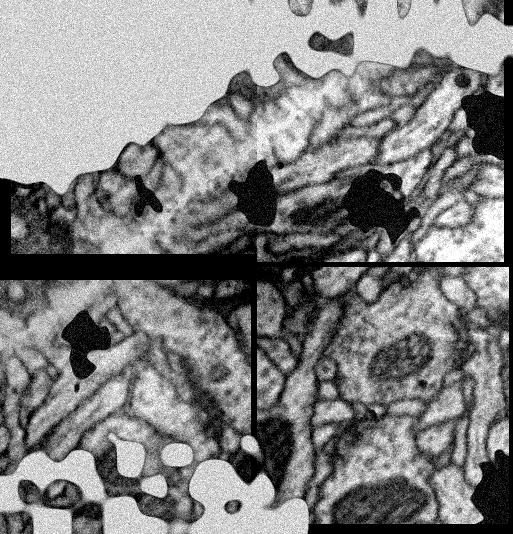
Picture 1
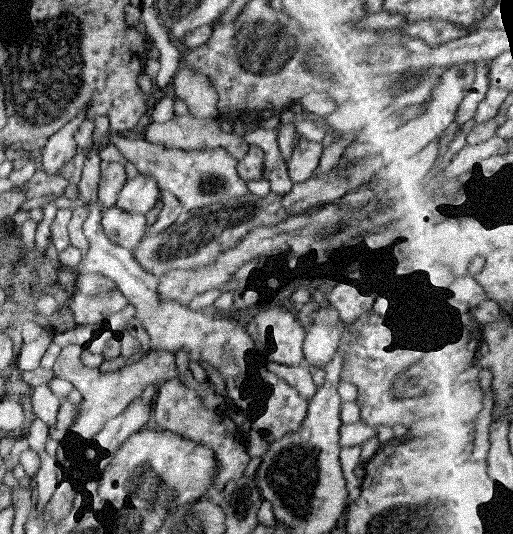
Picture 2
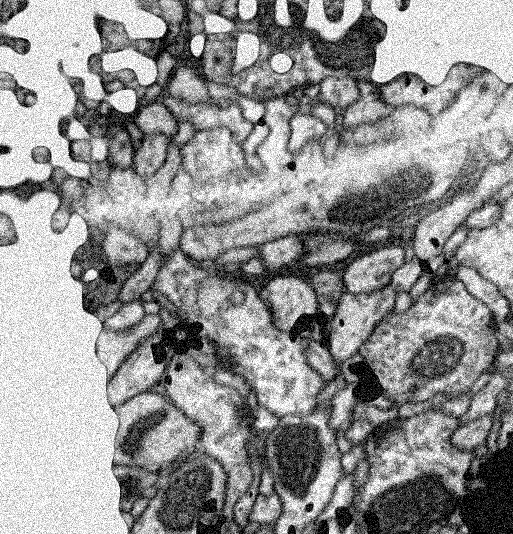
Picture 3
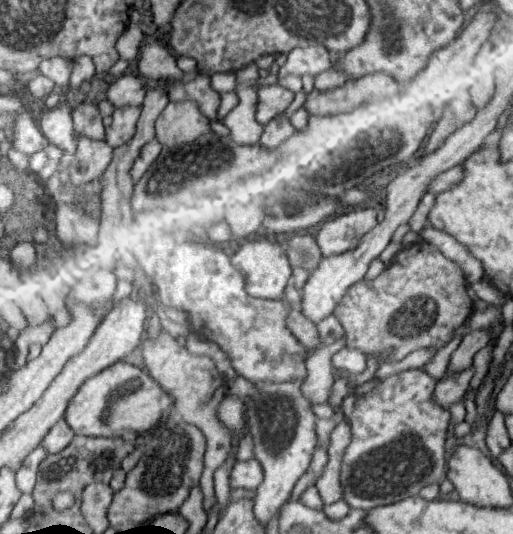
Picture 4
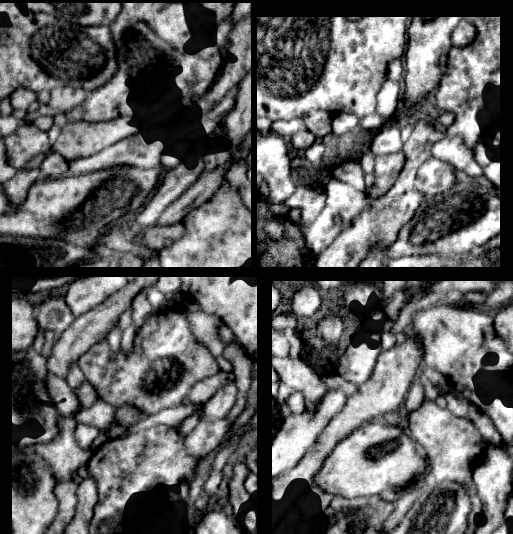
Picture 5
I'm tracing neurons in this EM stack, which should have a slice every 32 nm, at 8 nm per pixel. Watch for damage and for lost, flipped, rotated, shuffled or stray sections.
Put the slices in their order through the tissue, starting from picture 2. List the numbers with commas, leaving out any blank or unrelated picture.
2, 1, 3, 4, 5

